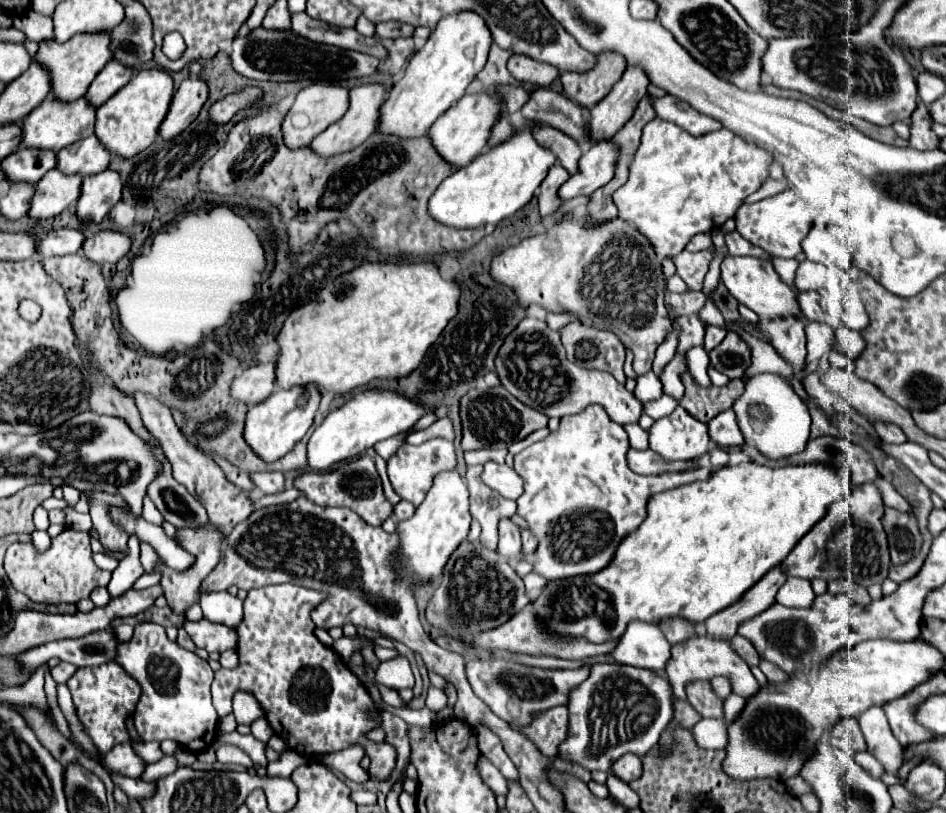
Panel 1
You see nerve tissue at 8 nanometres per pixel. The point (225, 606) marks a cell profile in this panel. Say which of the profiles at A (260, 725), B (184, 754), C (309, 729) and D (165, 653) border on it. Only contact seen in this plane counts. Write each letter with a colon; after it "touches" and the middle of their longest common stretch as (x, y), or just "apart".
A: apart
B: apart
C: touches (243, 614)
D: apart

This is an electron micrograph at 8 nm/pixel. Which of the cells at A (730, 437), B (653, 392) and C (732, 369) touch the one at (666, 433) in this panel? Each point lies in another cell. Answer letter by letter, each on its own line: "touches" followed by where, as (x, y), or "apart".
A: touches (707, 432)
B: apart
C: apart

